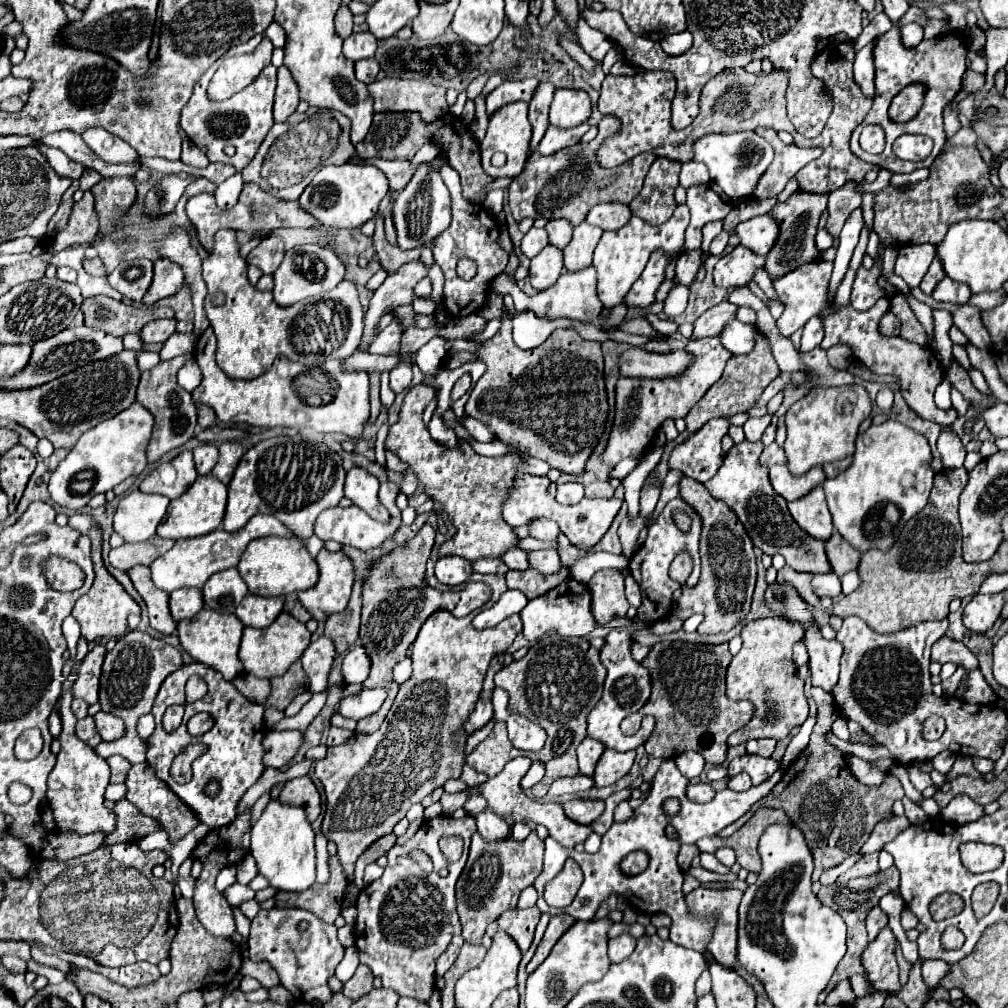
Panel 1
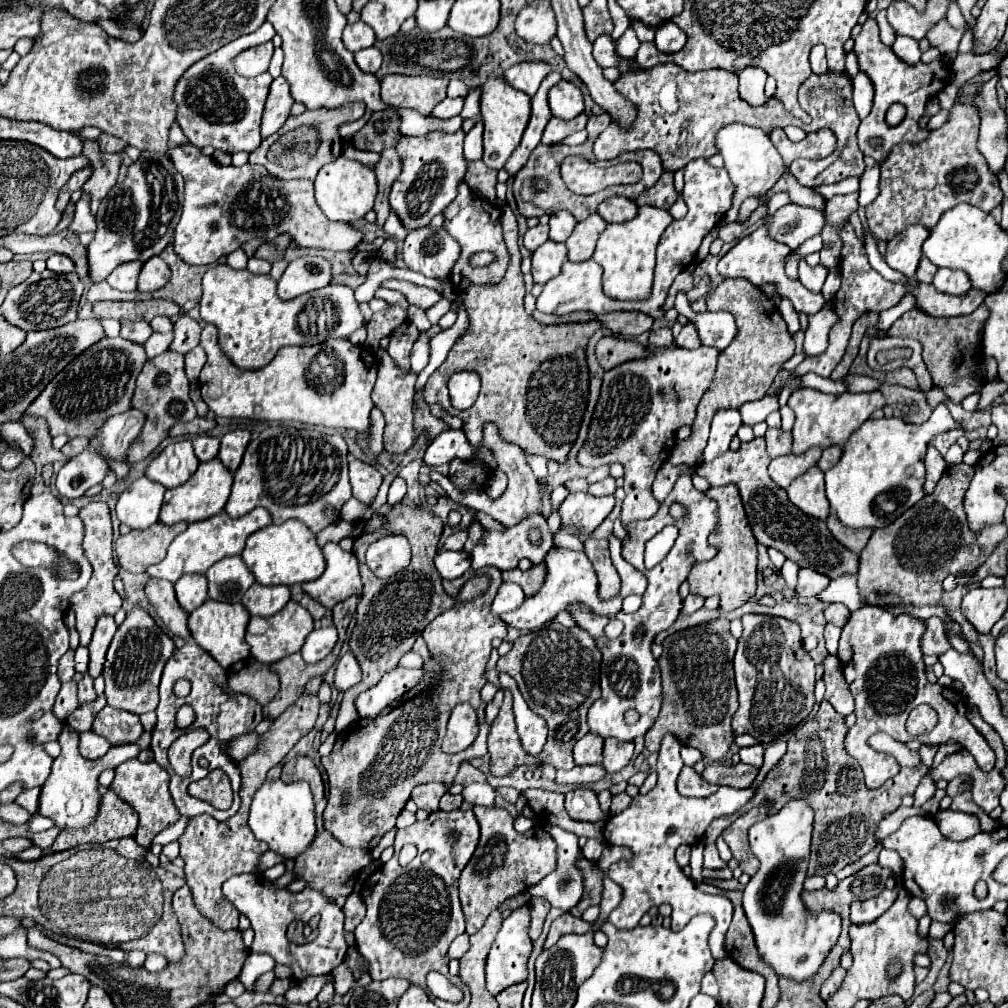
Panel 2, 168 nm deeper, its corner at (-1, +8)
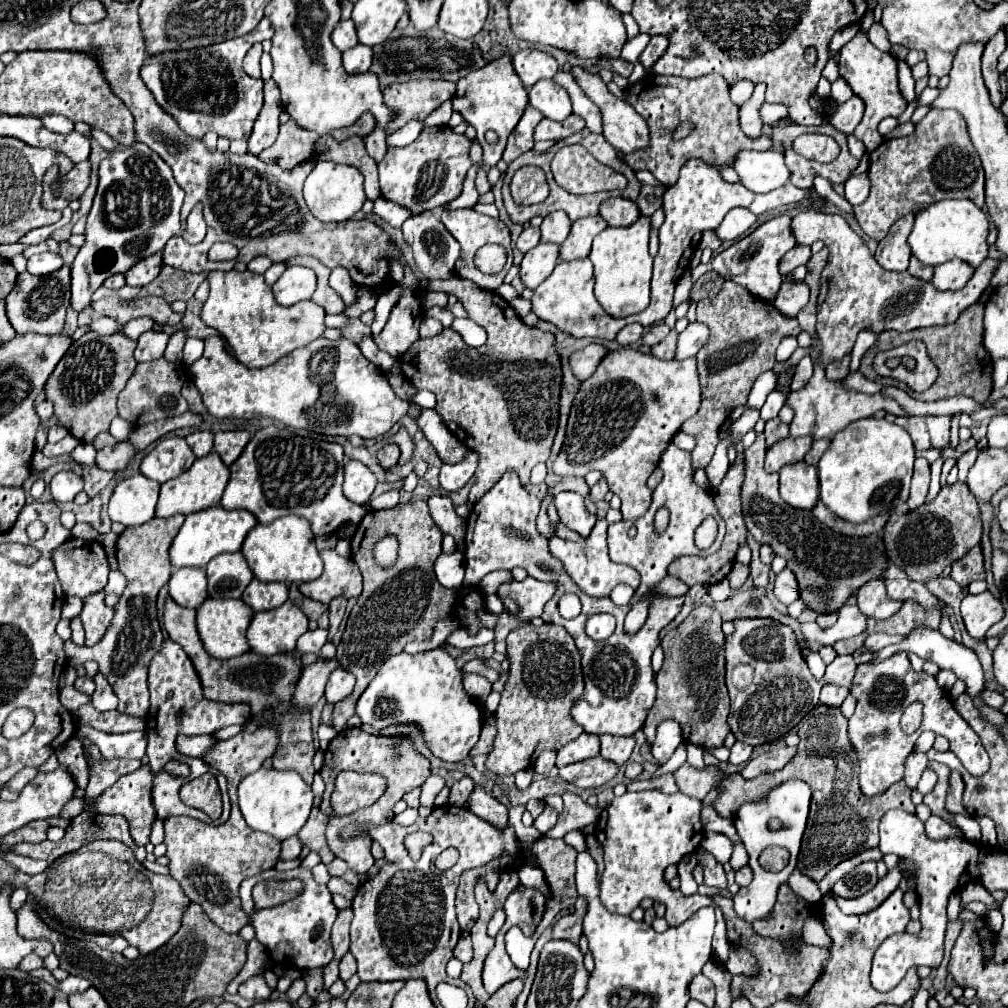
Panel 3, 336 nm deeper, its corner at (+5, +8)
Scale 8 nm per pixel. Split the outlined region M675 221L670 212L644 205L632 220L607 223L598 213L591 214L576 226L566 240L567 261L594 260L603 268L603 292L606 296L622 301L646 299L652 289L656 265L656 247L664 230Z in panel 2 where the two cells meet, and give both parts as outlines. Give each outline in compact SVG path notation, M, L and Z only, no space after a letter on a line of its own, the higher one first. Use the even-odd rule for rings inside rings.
M644 205L632 220L607 223L598 237L592 259L603 268L603 292L606 296L622 301L646 299L652 289L653 271L656 265L656 247L664 230L675 221L670 212Z
M598 213L591 214L581 222L577 222L565 243L567 261L579 263L592 259L598 237L604 232L606 225L607 222Z

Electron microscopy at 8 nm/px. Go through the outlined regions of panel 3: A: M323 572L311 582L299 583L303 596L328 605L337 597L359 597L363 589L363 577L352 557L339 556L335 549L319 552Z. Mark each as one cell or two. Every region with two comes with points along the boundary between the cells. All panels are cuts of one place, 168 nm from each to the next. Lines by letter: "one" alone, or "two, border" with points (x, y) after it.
A: one

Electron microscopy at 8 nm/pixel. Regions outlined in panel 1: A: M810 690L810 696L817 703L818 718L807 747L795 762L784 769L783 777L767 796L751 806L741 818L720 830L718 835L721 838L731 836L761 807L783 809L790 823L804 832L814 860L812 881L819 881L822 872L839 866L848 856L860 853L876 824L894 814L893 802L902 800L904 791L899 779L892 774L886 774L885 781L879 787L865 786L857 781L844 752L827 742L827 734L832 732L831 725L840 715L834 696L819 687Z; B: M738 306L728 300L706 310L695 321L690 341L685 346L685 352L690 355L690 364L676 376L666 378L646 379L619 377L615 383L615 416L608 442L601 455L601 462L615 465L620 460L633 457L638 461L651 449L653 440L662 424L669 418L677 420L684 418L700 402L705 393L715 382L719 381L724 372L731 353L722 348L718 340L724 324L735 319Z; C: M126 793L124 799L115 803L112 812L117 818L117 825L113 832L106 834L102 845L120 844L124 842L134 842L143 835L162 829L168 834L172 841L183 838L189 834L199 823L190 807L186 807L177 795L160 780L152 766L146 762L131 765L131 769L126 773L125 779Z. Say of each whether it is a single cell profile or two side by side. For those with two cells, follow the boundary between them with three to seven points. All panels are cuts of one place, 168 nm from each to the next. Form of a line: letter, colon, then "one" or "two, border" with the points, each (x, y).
A: one
B: two, border (717, 336), (703, 338), (690, 339)
C: two, border (123, 799), (128, 800), (143, 814), (148, 815), (160, 828)

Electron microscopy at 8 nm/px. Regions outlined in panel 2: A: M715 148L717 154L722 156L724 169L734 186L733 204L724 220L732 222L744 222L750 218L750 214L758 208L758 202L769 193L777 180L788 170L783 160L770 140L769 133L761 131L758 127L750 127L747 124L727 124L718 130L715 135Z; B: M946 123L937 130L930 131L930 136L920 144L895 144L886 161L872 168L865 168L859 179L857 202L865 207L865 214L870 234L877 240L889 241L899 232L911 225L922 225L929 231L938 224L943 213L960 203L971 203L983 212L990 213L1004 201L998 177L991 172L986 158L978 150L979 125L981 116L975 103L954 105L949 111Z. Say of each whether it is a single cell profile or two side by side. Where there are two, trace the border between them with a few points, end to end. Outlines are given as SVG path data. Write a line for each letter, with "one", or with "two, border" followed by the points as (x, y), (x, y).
A: two, border (759, 199), (753, 196), (748, 197), (739, 206), (738, 213), (735, 216), (736, 219)
B: two, border (880, 164), (878, 193), (874, 199), (864, 206)

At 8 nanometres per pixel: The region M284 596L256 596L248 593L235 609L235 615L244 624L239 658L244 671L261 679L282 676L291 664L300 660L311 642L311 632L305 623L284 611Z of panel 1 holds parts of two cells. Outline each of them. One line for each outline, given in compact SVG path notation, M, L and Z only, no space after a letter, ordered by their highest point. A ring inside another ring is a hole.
M248 593L235 609L235 615L244 627L265 629L284 611L284 596L256 596Z
M281 611L277 619L265 629L244 627L238 653L244 671L261 679L282 676L291 664L301 659L303 652L311 642L311 634L305 627L305 623L286 611Z

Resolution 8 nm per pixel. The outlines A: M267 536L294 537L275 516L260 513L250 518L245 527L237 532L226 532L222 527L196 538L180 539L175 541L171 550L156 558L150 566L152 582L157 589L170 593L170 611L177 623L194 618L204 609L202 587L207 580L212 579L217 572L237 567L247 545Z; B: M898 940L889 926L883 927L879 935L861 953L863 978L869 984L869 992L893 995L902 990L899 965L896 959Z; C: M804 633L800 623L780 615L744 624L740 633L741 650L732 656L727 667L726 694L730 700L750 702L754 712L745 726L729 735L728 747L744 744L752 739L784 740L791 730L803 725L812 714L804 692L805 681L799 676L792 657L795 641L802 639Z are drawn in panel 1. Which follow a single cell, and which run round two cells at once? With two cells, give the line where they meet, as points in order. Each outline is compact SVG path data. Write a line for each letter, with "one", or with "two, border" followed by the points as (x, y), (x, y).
A: two, border (201, 588), (195, 586), (181, 587), (169, 592)
B: one
C: one

